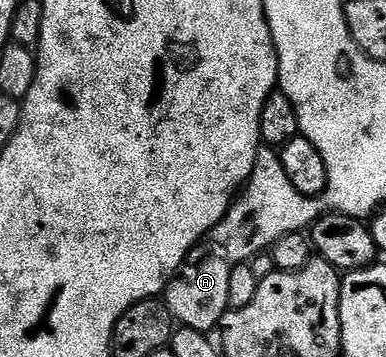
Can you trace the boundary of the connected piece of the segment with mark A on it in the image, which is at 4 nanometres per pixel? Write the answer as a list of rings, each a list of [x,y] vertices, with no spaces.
[[[209,252],[191,253],[186,262],[178,269],[174,279],[166,285],[164,305],[173,321],[179,327],[188,330],[210,332],[217,327],[230,309],[228,300],[228,280],[232,269],[231,263],[220,260]]]

